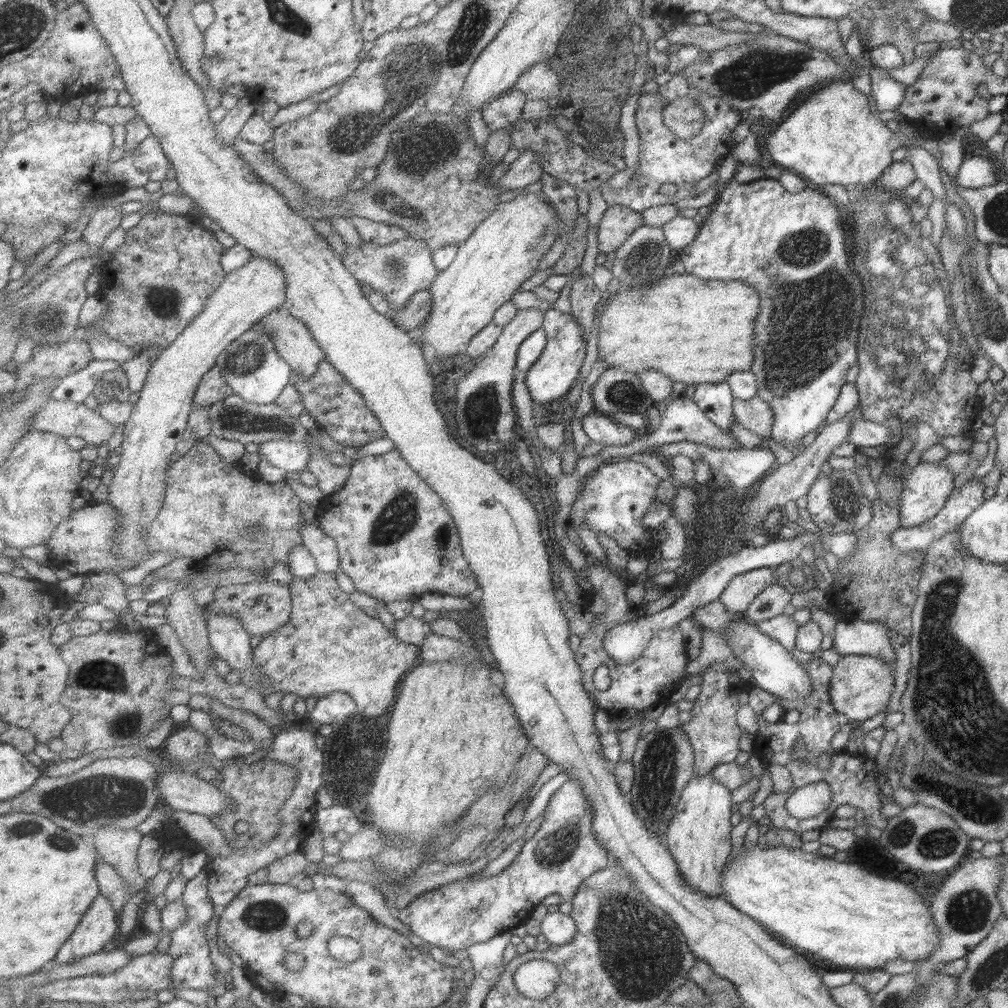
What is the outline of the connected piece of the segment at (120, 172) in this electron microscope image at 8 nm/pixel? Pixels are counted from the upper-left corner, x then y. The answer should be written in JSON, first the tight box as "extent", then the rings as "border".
{"extent":[111,136,171,188],"border":[[[149,136],[131,155],[118,162],[111,162],[111,176],[125,187],[137,188],[147,182],[167,180],[171,160],[164,155],[160,141]]]}

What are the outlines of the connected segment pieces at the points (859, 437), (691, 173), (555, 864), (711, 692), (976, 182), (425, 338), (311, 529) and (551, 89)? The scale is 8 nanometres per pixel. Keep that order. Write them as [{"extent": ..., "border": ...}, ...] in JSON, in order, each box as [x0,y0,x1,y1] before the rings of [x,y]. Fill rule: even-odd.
[{"extent":[847,418,901,449],"border":[[[863,418],[853,420],[851,430],[847,434],[847,440],[852,445],[853,449],[868,447],[868,446],[891,446],[895,447],[899,444],[901,435],[889,435],[889,428],[886,424],[879,424],[871,421],[866,421]]]},{"extent":[598,75,744,213],"border":[[[673,75],[666,84],[658,86],[657,91],[661,96],[671,96],[676,92],[685,92],[702,107],[705,121],[701,131],[691,137],[689,141],[681,141],[662,124],[663,107],[658,95],[649,96],[641,91],[635,112],[635,127],[639,135],[639,165],[625,187],[611,188],[607,182],[601,184],[598,190],[600,190],[607,207],[623,205],[634,212],[641,213],[646,210],[645,208],[651,206],[675,204],[679,199],[695,197],[697,196],[695,184],[698,180],[709,176],[717,168],[717,162],[730,153],[731,132],[744,119],[743,114],[735,112],[720,99],[709,97],[707,94],[693,89],[680,75]],[[665,182],[676,186],[673,195],[659,194],[658,188]]]},{"extent":[396,780,609,958],"border":[[[567,780],[563,785],[556,790],[556,792],[550,797],[548,805],[546,806],[543,814],[543,822],[541,823],[540,828],[534,834],[534,837],[527,841],[521,851],[516,855],[516,858],[511,862],[511,864],[503,869],[497,875],[489,876],[489,877],[481,877],[476,880],[460,880],[452,882],[451,884],[447,884],[445,886],[441,886],[439,888],[430,890],[425,894],[417,897],[415,901],[413,901],[407,908],[402,911],[396,912],[396,915],[411,928],[412,932],[419,936],[423,941],[430,943],[431,945],[437,946],[443,950],[445,954],[452,958],[453,952],[457,952],[457,950],[463,950],[469,948],[471,944],[477,944],[481,942],[489,942],[492,938],[495,938],[497,934],[501,934],[503,932],[507,932],[511,930],[511,928],[515,928],[515,926],[527,924],[527,920],[534,916],[533,912],[535,908],[547,898],[547,896],[551,896],[551,894],[558,894],[560,896],[560,900],[562,902],[572,902],[573,898],[575,898],[575,894],[577,894],[577,890],[581,887],[581,884],[584,884],[585,879],[589,876],[593,875],[593,872],[601,871],[604,869],[609,862],[609,854],[605,852],[605,849],[600,848],[600,845],[596,842],[596,837],[593,834],[593,808],[591,808],[591,804],[589,804],[589,800],[585,798],[585,788],[583,788],[583,784],[581,784],[581,780]]]},{"extent":[679,664,746,775],"border":[[[713,664],[701,672],[701,692],[693,701],[690,720],[679,724],[679,729],[689,739],[693,751],[693,774],[705,775],[723,762],[733,762],[739,752],[738,738],[741,734],[736,723],[739,707],[737,697],[746,690],[746,683],[739,677],[738,670],[727,668],[723,664]]]},{"extent":[955,156,997,188],"border":[[[971,156],[961,161],[955,183],[963,188],[979,188],[995,184],[997,180],[996,168],[987,156]]]},{"extent":[415,191,560,360],"border":[[[543,191],[517,195],[514,199],[499,205],[497,211],[493,212],[489,219],[473,232],[469,240],[459,247],[457,258],[447,270],[440,272],[429,288],[433,295],[433,310],[427,322],[416,331],[415,337],[420,340],[422,346],[429,345],[434,348],[437,360],[465,352],[473,338],[494,321],[497,310],[511,301],[513,294],[521,288],[521,284],[533,276],[543,256],[557,242],[560,220],[553,205],[545,201],[542,195]]]},{"extent":[301,523,340,574],"border":[[[318,523],[305,524],[301,528],[303,542],[313,554],[318,570],[324,574],[333,574],[340,568],[340,553],[337,541],[329,536]]]},{"extent":[516,62,562,101],"border":[[[545,62],[531,66],[524,76],[520,77],[516,88],[530,100],[551,101],[562,94],[560,75],[551,70]]]}]

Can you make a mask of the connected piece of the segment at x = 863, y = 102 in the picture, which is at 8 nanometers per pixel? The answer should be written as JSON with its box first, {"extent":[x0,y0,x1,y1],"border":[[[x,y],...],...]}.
{"extent":[766,81,901,188],"border":[[[833,81],[803,100],[766,139],[771,159],[783,170],[799,175],[812,187],[839,184],[847,188],[876,184],[885,168],[893,163],[891,153],[901,147],[901,136],[896,137],[886,128],[884,117],[874,110],[872,103],[868,96],[853,88],[850,81]]]}

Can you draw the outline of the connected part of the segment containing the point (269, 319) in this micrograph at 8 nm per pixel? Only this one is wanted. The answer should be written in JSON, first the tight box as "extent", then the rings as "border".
{"extent":[253,306,328,380],"border":[[[285,306],[271,312],[253,327],[261,327],[261,331],[273,335],[277,351],[292,366],[294,374],[301,374],[305,380],[309,380],[320,365],[328,361],[328,354],[315,339],[313,331]]]}

